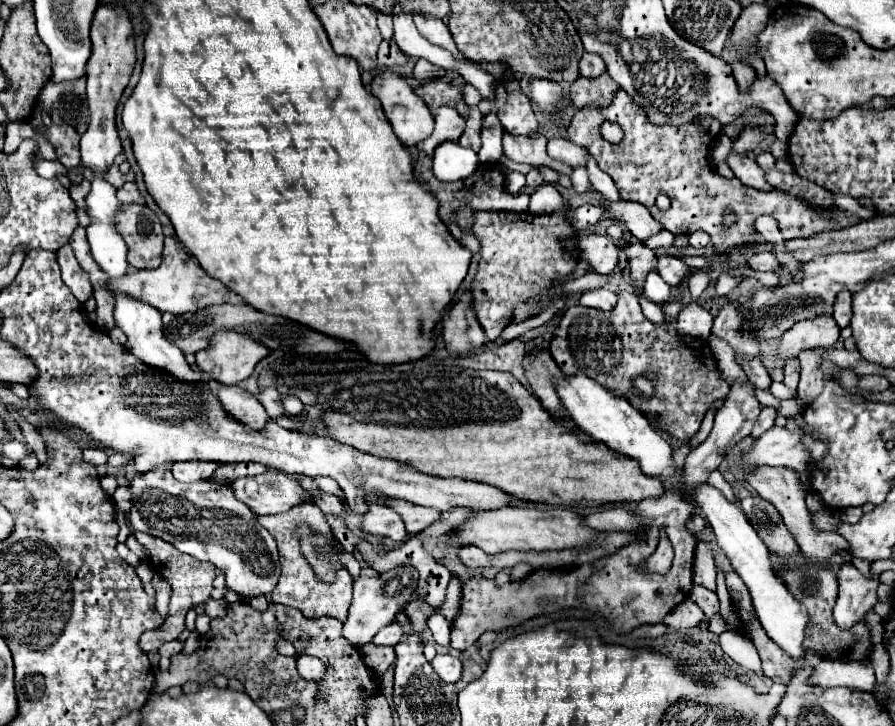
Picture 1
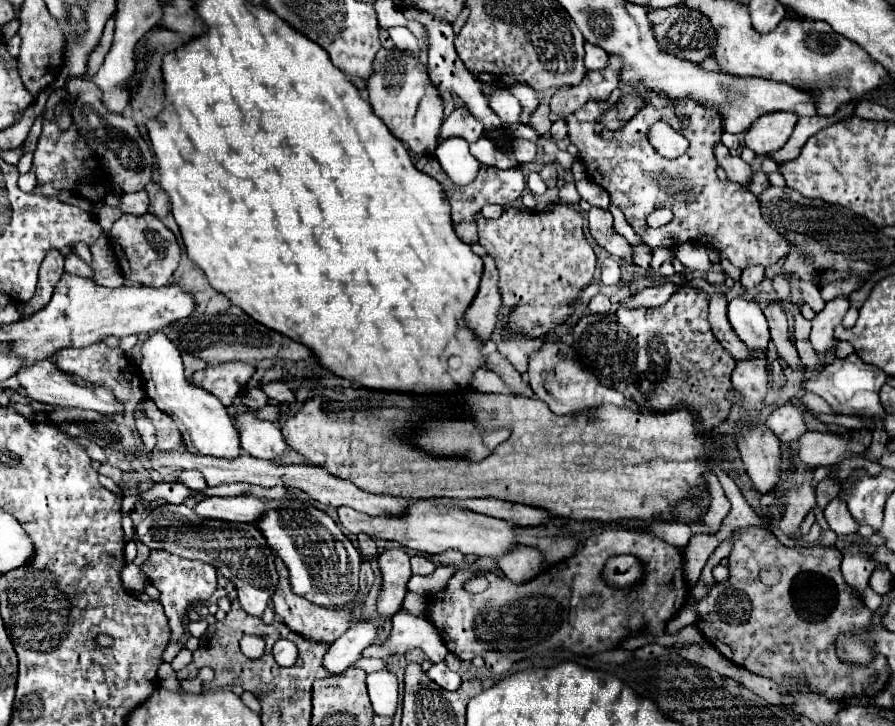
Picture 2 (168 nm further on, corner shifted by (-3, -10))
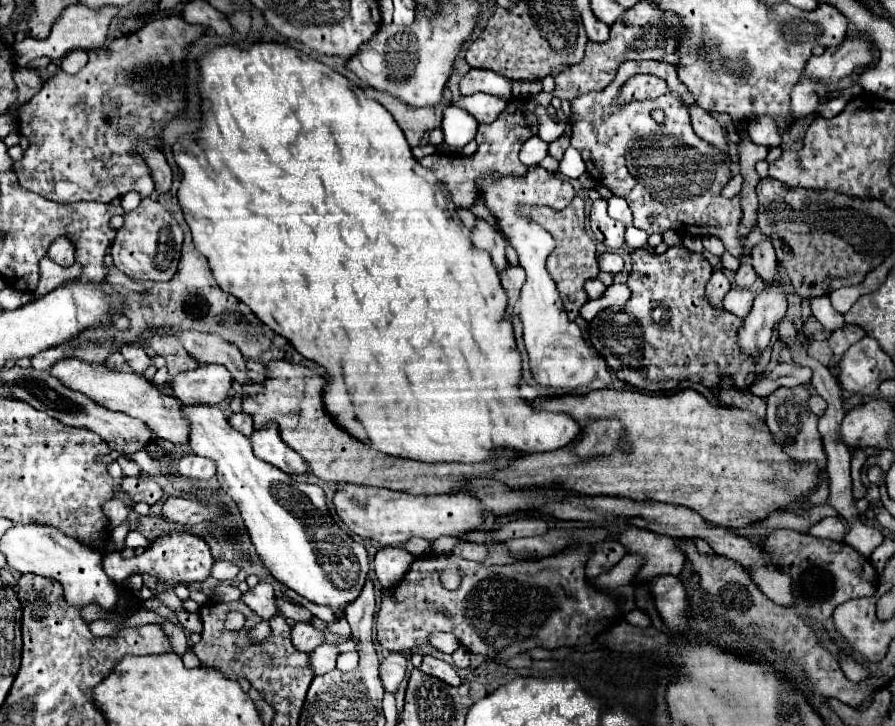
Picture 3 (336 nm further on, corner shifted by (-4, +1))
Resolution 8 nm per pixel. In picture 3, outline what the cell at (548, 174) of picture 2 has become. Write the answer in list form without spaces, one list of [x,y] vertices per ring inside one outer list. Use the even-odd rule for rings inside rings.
[[[562,135],[562,137],[558,137],[554,143],[550,143],[550,155],[554,157],[554,159],[562,159],[562,155],[564,155],[564,151],[568,149],[568,145],[570,145],[570,137],[568,135]]]

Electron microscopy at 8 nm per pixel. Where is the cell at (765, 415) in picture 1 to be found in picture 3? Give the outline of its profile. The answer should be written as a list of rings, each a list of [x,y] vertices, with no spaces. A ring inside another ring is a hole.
[[[810,395],[810,399],[806,401],[806,407],[808,407],[816,417],[820,417],[820,415],[824,415],[824,411],[826,411],[826,401],[824,401],[820,395]]]

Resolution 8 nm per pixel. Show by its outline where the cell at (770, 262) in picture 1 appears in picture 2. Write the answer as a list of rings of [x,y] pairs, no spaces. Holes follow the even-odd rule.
[[[757,266],[745,268],[743,274],[741,274],[741,286],[743,286],[745,290],[755,288],[757,284],[763,282],[763,272],[765,272],[765,268],[757,268]]]

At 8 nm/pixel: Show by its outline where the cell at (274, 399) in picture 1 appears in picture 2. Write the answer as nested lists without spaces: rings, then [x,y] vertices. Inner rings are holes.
[[[245,388],[241,394],[239,394],[239,402],[245,406],[245,408],[251,408],[251,410],[259,410],[263,408],[265,404],[269,404],[269,398],[267,394],[261,390],[261,388]]]

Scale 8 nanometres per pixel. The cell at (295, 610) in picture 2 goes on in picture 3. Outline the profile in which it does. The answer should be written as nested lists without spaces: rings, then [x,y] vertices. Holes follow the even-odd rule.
[[[298,621],[294,627],[292,627],[292,643],[296,649],[300,651],[314,651],[318,645],[324,643],[324,633],[312,623],[304,623],[304,621]]]

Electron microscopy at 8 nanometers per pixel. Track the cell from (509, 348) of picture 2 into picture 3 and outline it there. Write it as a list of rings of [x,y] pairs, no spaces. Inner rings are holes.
[[[508,265],[508,269],[500,275],[500,279],[502,279],[502,287],[504,287],[504,291],[506,291],[506,295],[508,295],[508,307],[506,307],[506,319],[514,319],[514,305],[516,305],[516,301],[518,301],[518,297],[520,297],[520,291],[522,291],[522,285],[524,285],[524,281],[526,281],[526,273],[524,273],[524,269],[522,267],[510,267]]]

